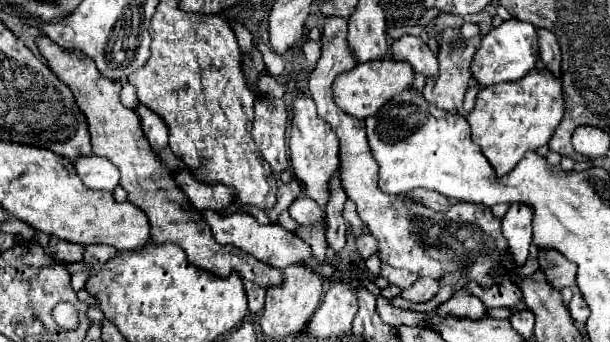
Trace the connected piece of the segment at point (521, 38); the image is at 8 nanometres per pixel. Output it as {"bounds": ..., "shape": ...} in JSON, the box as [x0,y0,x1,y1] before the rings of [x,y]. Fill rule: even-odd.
{"bounds":[471,20,539,86],"shape":[[[507,20],[501,26],[493,28],[481,40],[481,46],[473,58],[471,70],[473,70],[473,78],[481,86],[493,86],[493,84],[501,84],[501,82],[521,80],[527,72],[531,72],[537,66],[537,60],[539,60],[537,28],[533,24],[527,24],[527,22]]]}

